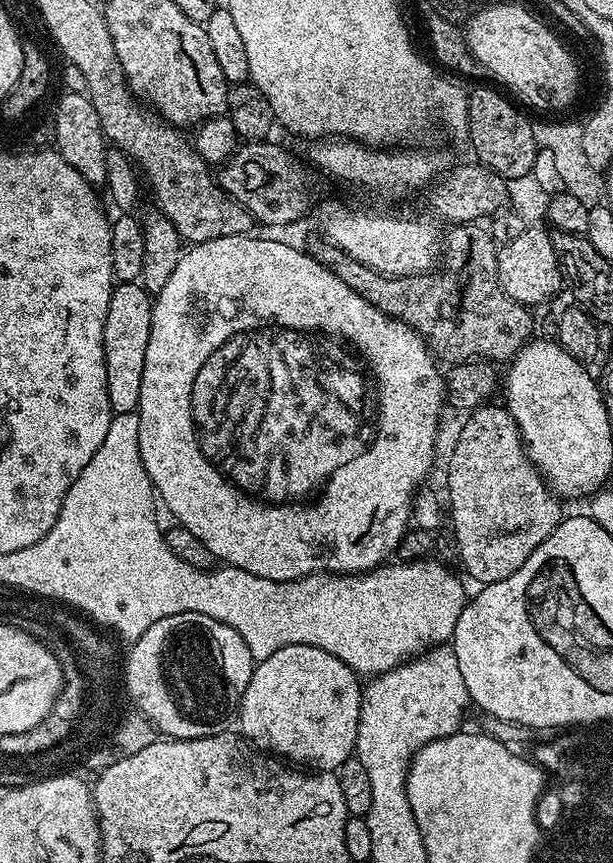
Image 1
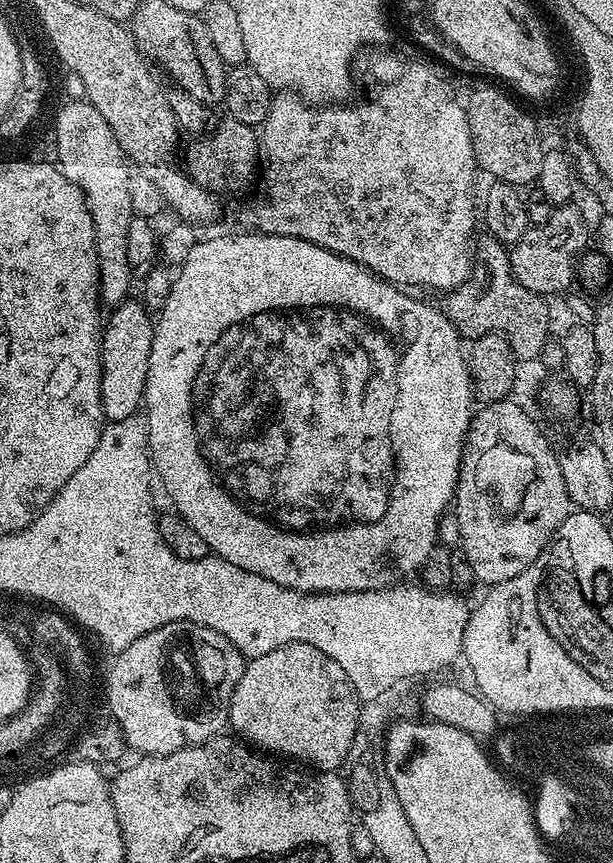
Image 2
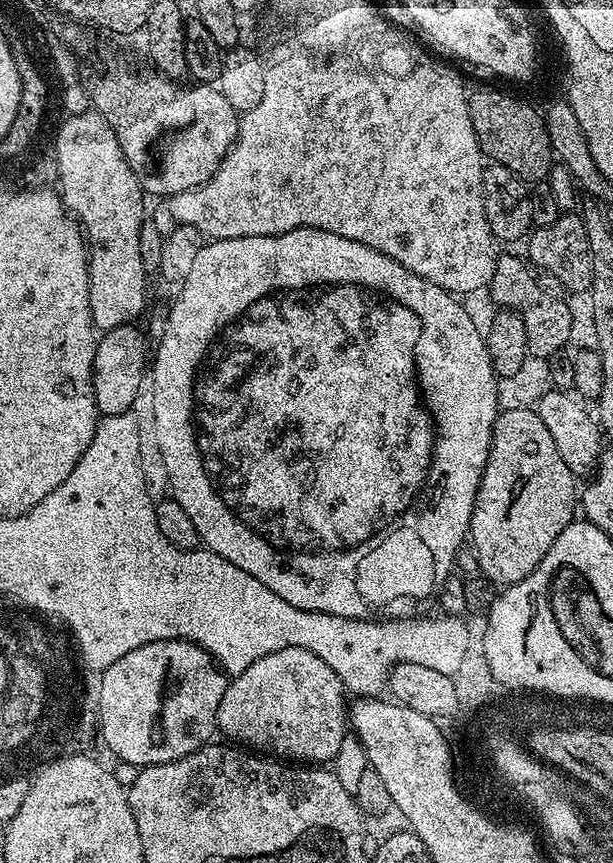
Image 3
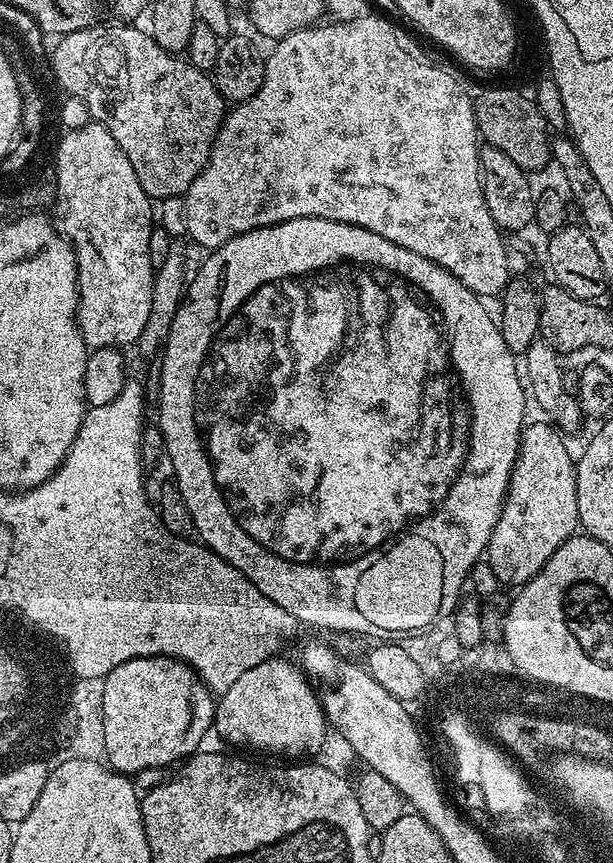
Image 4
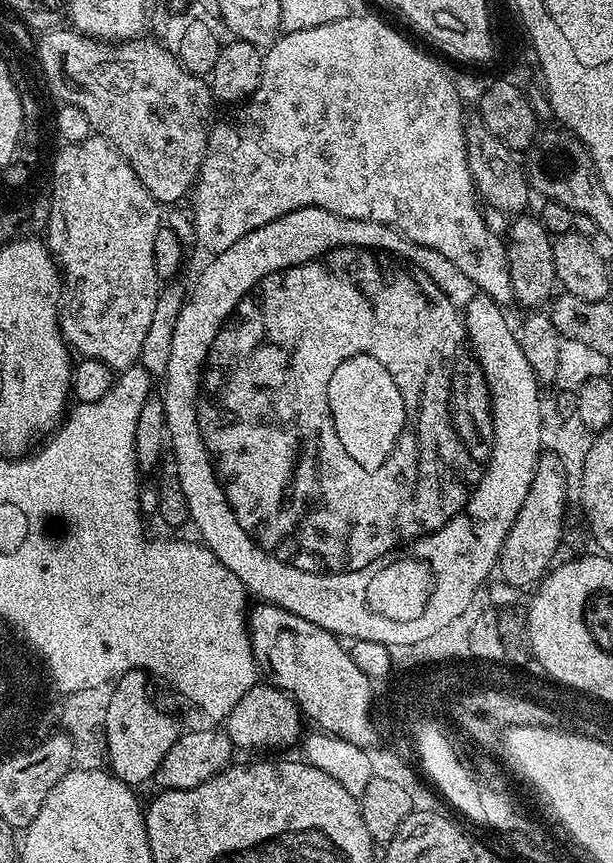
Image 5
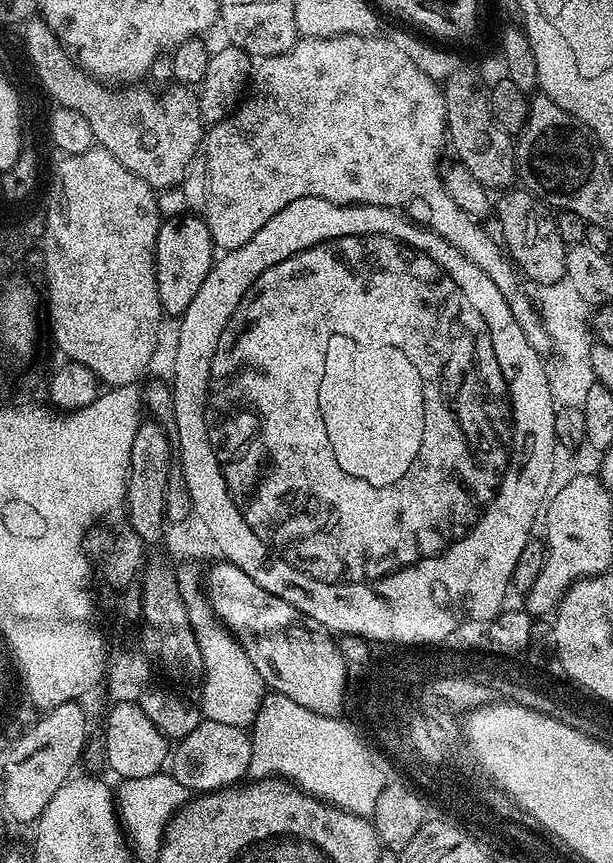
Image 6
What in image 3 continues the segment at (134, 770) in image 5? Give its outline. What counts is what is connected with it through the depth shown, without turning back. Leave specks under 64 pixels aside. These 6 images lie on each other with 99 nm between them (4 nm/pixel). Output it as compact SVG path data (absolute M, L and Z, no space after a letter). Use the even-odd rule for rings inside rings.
M193 640L187 644L152 644L132 652L111 668L112 714L108 714L108 720L112 720L112 744L107 751L116 755L117 761L141 766L174 762L213 739L219 702L230 680L209 652L204 658L202 649ZM156 674L162 674L158 680L170 686L160 688L160 700L156 700ZM160 706L168 740L156 740L156 712Z

